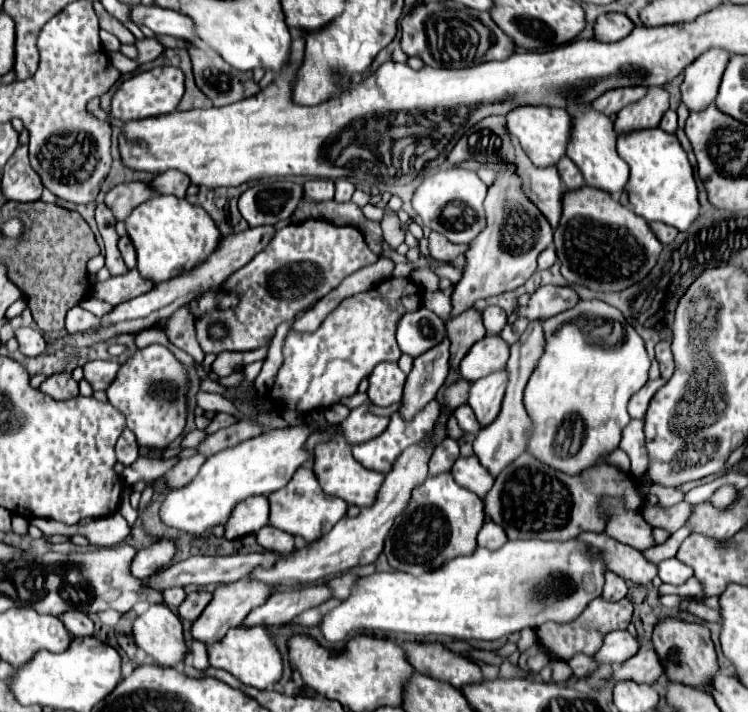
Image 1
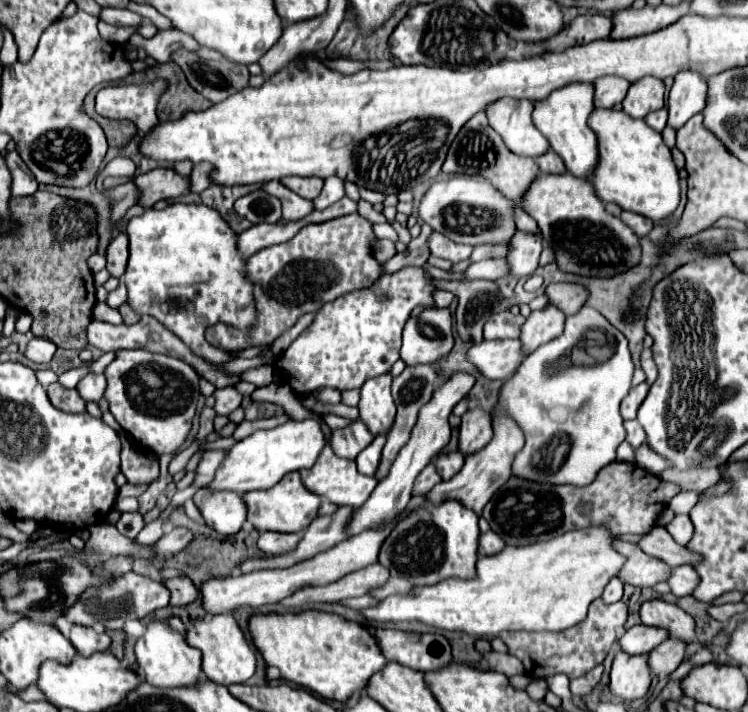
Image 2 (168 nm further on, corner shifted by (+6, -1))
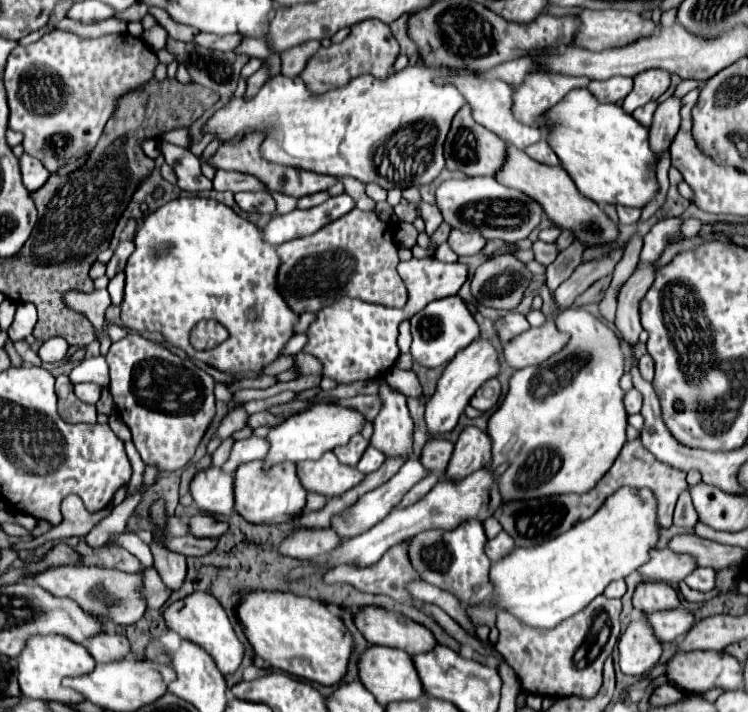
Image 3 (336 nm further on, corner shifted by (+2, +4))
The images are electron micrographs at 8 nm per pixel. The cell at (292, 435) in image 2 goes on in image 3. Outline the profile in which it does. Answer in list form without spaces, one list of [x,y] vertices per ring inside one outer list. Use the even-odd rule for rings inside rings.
[[[316,404],[310,410],[296,414],[292,418],[288,418],[286,422],[282,422],[280,426],[270,430],[268,440],[272,446],[266,456],[266,462],[268,462],[268,466],[272,466],[278,462],[286,462],[286,460],[290,460],[290,462],[316,460],[324,452],[334,450],[336,446],[344,446],[354,434],[360,434],[364,428],[364,422],[366,422],[366,418],[358,410],[338,406],[338,404]]]

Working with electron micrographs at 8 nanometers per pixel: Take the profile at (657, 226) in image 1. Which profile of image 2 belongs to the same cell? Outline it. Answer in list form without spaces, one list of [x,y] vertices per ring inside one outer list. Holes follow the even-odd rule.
[[[622,211],[622,219],[632,227],[632,231],[636,231],[638,237],[648,235],[652,231],[652,225],[654,225],[650,219],[646,219],[638,213],[628,213],[628,211]]]

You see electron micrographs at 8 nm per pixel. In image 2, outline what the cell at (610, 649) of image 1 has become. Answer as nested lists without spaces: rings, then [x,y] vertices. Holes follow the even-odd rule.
[[[636,625],[618,639],[618,645],[628,655],[646,655],[656,645],[660,645],[664,639],[668,639],[668,633],[664,629]]]

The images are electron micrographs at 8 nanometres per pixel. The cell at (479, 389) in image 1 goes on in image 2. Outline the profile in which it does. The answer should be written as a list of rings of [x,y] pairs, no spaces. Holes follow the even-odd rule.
[[[476,407],[462,415],[460,423],[460,453],[468,455],[482,449],[492,439],[492,419],[490,413]]]

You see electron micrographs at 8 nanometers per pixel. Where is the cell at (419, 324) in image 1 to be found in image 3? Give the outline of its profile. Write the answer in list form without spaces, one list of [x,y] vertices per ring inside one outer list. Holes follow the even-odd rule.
[[[456,294],[456,296],[434,300],[416,316],[412,316],[410,332],[412,332],[412,352],[410,352],[412,358],[426,368],[436,368],[436,366],[448,364],[458,350],[474,342],[480,336],[480,326],[470,314],[466,302]]]

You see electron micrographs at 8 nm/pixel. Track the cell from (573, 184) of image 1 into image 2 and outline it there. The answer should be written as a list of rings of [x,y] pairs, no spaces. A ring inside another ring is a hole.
[[[548,151],[544,157],[538,157],[536,163],[538,163],[538,167],[540,167],[542,173],[552,173],[552,175],[566,173],[566,167],[564,167],[562,159],[554,151]]]

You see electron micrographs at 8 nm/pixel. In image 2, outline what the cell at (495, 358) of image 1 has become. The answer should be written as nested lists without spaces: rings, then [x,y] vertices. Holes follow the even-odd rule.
[[[502,339],[502,341],[482,341],[472,345],[466,353],[466,359],[488,379],[508,379],[516,367],[522,363],[520,359],[520,341],[518,339]]]

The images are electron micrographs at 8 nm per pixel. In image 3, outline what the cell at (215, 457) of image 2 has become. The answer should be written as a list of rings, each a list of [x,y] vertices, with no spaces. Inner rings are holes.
[[[250,436],[246,440],[238,440],[232,448],[232,454],[230,454],[230,460],[222,466],[224,472],[234,472],[240,464],[244,462],[250,462],[250,460],[256,460],[256,458],[264,458],[268,454],[268,440],[266,438],[258,438],[258,436]]]

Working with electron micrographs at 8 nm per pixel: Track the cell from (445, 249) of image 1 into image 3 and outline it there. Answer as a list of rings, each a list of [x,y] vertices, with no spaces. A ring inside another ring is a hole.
[[[452,230],[450,238],[448,238],[450,248],[458,254],[458,256],[470,256],[470,254],[478,254],[482,252],[482,248],[486,246],[486,240],[476,234],[476,232],[462,232],[462,230]]]

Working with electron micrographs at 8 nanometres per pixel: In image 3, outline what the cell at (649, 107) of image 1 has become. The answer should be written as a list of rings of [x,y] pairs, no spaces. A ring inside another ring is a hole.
[[[648,70],[648,72],[640,72],[634,78],[634,88],[632,92],[624,98],[622,108],[632,114],[636,108],[644,106],[650,100],[656,100],[658,96],[662,96],[670,86],[670,74],[664,70]]]

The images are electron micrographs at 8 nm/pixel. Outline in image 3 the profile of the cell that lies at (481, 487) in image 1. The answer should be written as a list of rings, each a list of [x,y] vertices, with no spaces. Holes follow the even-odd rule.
[[[430,438],[424,444],[424,448],[422,448],[420,462],[422,462],[422,466],[426,470],[436,472],[438,476],[442,476],[444,474],[444,468],[450,462],[452,450],[454,450],[454,444],[450,440],[446,440],[446,438]]]

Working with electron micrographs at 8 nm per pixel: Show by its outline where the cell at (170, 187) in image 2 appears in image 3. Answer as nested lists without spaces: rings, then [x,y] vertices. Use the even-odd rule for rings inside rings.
[[[166,142],[166,164],[170,164],[178,174],[178,186],[188,192],[210,190],[212,182],[200,172],[200,160],[180,146]]]

